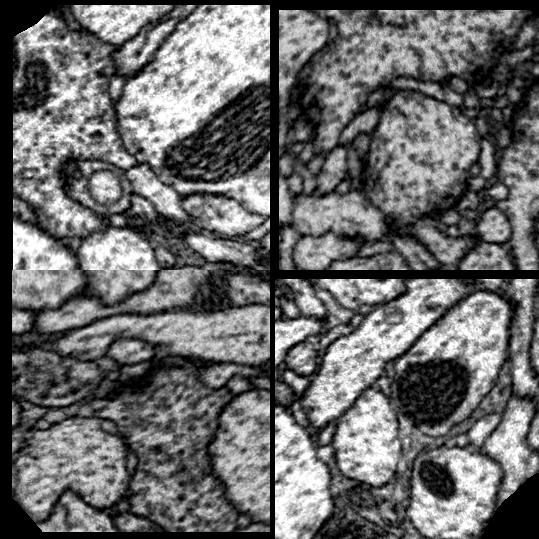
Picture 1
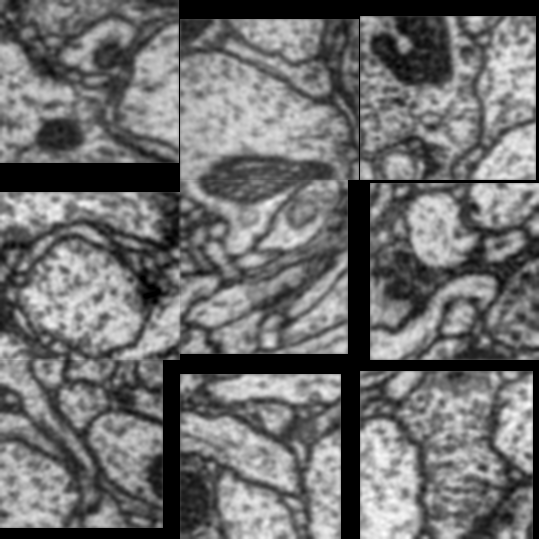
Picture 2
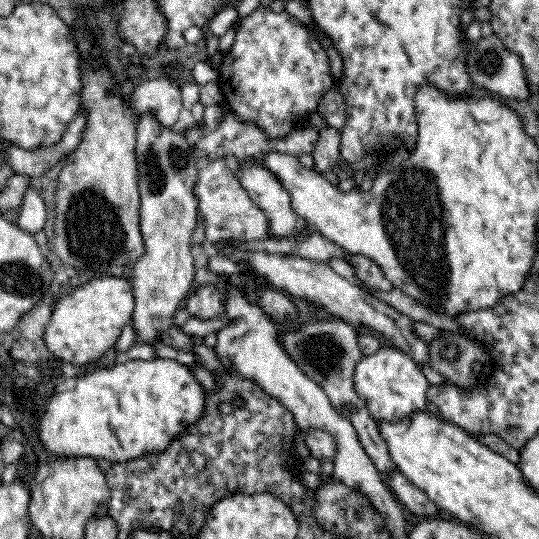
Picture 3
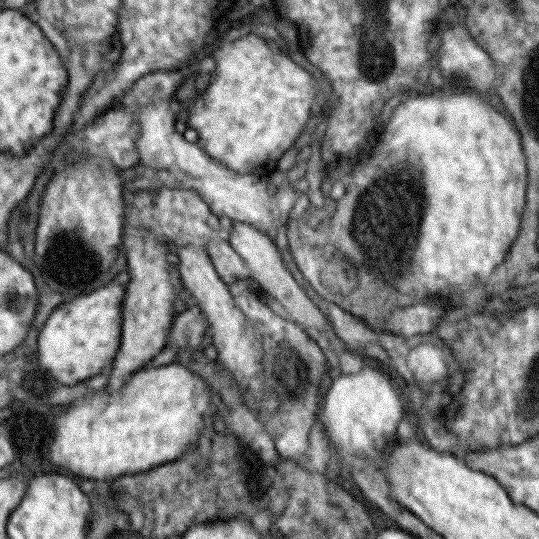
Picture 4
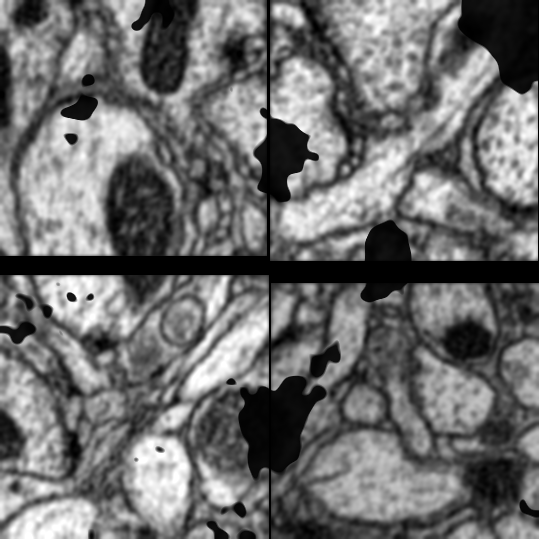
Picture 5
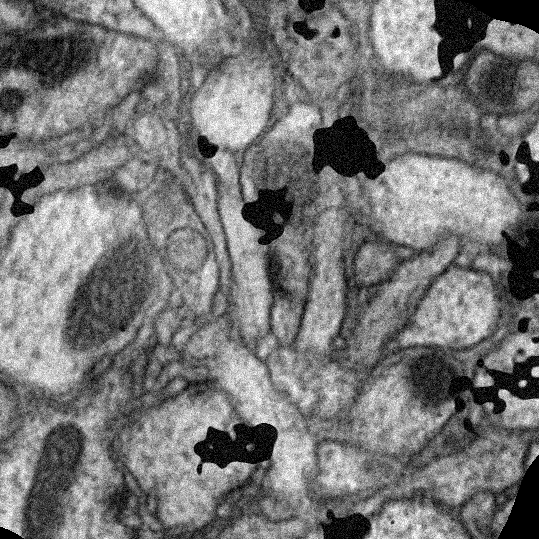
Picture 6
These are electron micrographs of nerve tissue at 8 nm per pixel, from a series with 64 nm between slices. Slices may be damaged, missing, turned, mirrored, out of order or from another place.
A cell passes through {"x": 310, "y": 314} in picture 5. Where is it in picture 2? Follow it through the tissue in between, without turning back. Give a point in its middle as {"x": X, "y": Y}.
{"x": 236, "y": 340}

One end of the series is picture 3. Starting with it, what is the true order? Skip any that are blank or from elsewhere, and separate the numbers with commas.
3, 1, 2, 4, 6, 5

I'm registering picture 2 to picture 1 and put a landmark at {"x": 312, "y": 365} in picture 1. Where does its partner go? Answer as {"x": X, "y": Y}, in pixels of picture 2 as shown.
{"x": 265, "y": 423}

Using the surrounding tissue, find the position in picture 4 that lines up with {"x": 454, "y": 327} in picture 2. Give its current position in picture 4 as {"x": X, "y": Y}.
{"x": 284, "y": 441}

